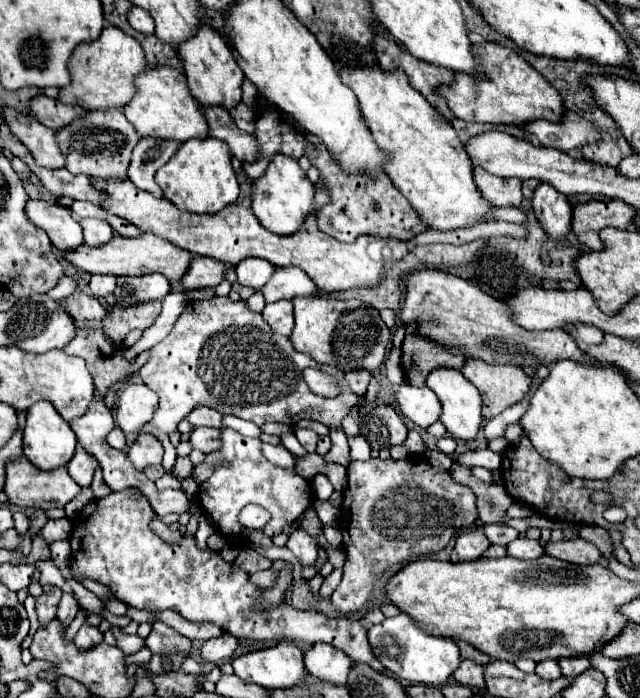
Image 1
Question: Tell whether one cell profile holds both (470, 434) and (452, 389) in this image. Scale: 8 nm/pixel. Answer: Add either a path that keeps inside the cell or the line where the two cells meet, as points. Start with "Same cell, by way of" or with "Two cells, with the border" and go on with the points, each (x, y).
Same cell, by way of (470, 433)

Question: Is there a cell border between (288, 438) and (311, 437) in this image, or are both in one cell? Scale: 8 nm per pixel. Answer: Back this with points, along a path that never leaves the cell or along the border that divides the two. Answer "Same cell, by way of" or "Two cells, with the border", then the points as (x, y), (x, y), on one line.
Two cells, with the border (294, 430), (296, 439), (301, 443), (301, 446), (308, 453)

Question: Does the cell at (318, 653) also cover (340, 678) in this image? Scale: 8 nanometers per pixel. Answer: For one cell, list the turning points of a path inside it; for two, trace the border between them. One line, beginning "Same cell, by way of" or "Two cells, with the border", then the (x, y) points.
Same cell, by way of (329, 671)

